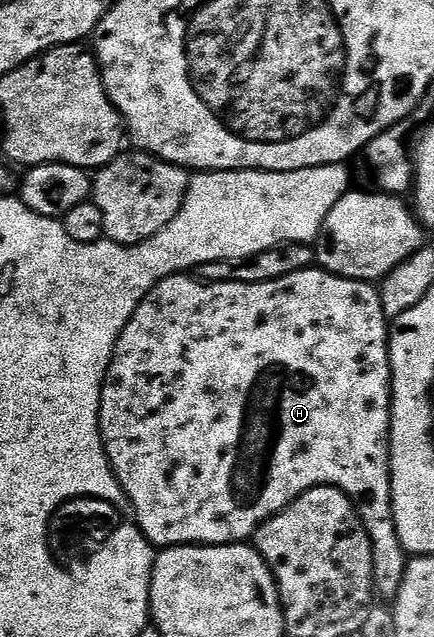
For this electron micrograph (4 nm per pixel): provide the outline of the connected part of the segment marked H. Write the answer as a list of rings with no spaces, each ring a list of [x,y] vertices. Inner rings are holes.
[[[318,267],[290,273],[269,283],[253,283],[252,285],[249,283],[229,283],[228,281],[208,283],[191,275],[176,275],[166,277],[157,287],[153,287],[153,291],[139,304],[137,311],[133,311],[125,331],[121,331],[121,335],[117,339],[109,363],[109,371],[105,375],[105,383],[101,391],[101,403],[99,404],[99,434],[103,437],[103,450],[107,453],[111,469],[119,480],[119,486],[123,488],[123,493],[127,496],[127,503],[131,505],[134,524],[138,525],[144,537],[159,549],[168,549],[174,545],[238,545],[254,538],[255,533],[264,521],[268,521],[270,517],[277,515],[285,507],[289,507],[305,491],[315,489],[318,485],[331,485],[351,499],[359,513],[361,523],[369,535],[373,547],[373,579],[375,580],[376,594],[380,598],[394,599],[401,591],[401,583],[405,579],[409,555],[403,550],[403,544],[397,535],[397,527],[393,519],[393,503],[391,502],[391,456],[387,442],[387,433],[391,430],[391,364],[389,363],[388,336],[389,319],[381,307],[379,290],[374,284],[366,281],[354,281],[348,277],[338,277],[332,273],[326,273],[324,269]]]

